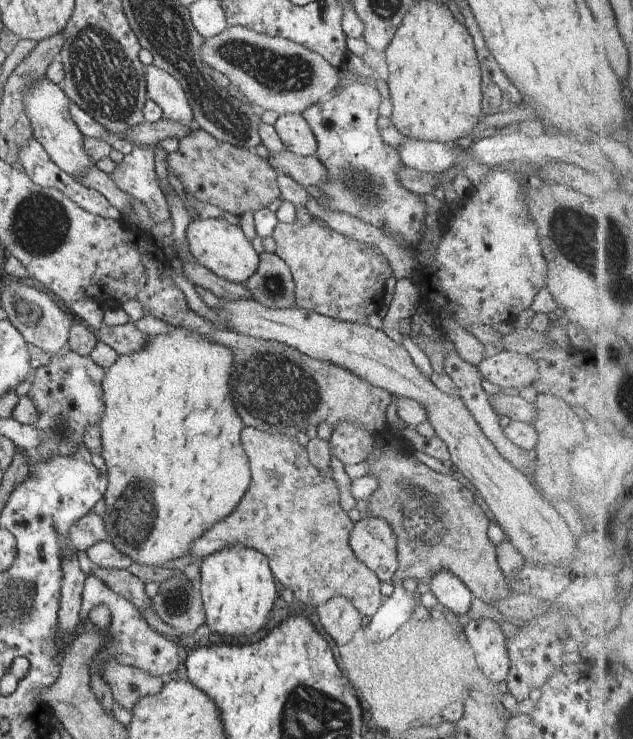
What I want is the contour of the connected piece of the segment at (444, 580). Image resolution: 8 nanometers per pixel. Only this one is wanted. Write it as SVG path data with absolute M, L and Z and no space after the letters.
M440 569L428 581L434 596L441 607L448 607L458 617L466 616L474 600L471 589L448 569Z

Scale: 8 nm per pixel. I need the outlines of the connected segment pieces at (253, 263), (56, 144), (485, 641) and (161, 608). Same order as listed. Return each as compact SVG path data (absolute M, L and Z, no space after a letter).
M192 218L186 229L187 246L203 267L229 281L245 283L259 265L259 254L252 247L239 225L232 225L228 220L218 218Z
M47 77L36 82L36 86L30 86L22 92L23 109L30 121L33 137L44 147L48 156L64 172L75 176L85 173L85 170L96 163L92 163L90 157L84 151L82 133L74 124L69 111L69 98L57 84Z
M477 619L466 623L466 635L480 672L503 688L510 662L505 635L499 624L491 619Z
M182 571L158 584L157 594L150 599L155 613L181 634L196 632L206 620L199 587L188 582Z

